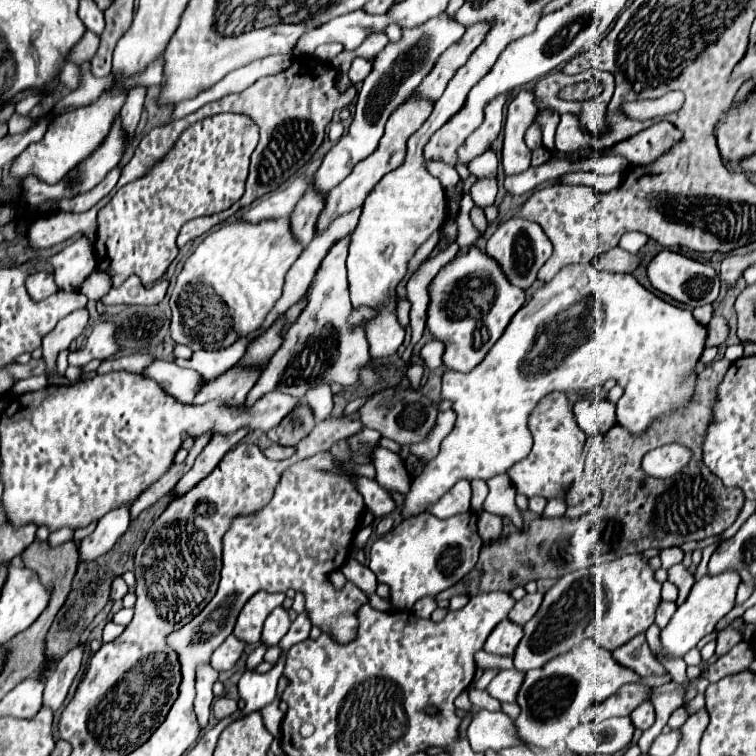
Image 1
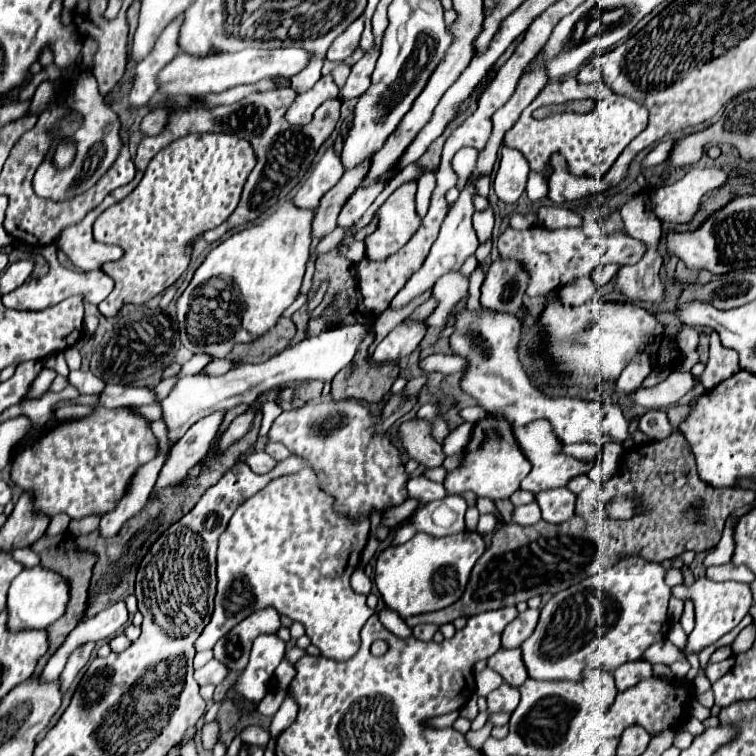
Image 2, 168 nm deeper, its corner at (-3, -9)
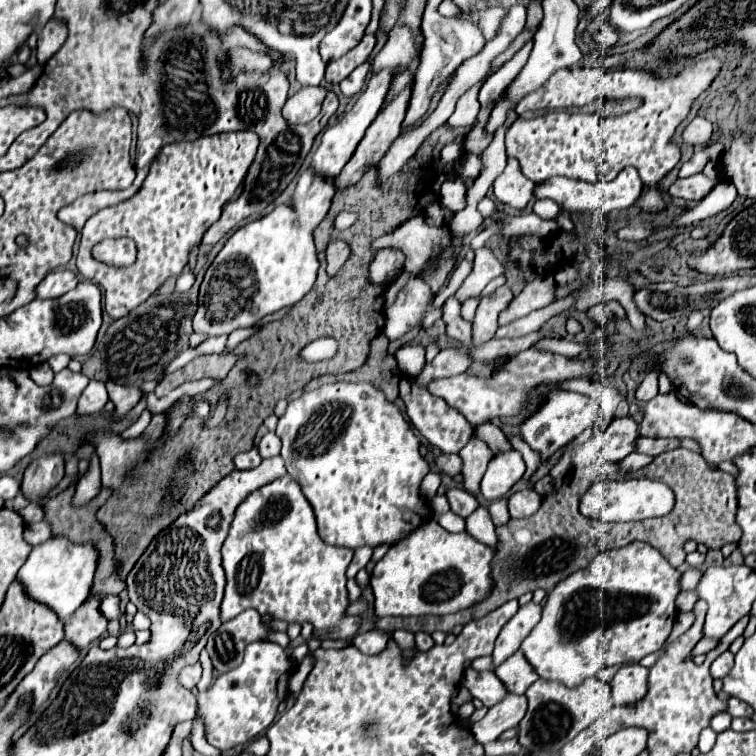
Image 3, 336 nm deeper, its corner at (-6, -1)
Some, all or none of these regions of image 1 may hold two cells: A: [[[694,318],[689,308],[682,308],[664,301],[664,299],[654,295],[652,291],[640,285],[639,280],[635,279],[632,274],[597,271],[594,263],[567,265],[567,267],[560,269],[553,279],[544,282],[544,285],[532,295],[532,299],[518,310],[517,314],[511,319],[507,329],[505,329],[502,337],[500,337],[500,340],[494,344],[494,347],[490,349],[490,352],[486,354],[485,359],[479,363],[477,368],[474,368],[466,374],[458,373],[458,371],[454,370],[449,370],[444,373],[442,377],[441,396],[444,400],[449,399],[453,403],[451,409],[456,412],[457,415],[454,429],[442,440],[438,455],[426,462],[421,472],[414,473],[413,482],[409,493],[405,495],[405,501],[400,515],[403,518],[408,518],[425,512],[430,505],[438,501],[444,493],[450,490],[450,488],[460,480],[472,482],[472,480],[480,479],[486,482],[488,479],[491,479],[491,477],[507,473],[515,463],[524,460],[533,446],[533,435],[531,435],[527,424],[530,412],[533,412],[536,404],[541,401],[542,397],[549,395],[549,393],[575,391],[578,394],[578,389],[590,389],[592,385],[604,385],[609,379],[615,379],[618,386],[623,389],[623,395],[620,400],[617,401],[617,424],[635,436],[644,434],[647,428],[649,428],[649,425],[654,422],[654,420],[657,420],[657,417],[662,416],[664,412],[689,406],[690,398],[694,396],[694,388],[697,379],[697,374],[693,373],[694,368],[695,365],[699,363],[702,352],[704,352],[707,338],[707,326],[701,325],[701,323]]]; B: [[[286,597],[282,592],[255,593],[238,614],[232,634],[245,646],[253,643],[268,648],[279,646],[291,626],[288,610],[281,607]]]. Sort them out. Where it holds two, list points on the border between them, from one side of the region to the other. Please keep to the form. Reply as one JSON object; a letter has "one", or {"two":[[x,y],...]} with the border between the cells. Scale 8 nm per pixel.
{"A":"one","B":{"two":[[280,606],[277,606],[263,621],[259,643]]}}

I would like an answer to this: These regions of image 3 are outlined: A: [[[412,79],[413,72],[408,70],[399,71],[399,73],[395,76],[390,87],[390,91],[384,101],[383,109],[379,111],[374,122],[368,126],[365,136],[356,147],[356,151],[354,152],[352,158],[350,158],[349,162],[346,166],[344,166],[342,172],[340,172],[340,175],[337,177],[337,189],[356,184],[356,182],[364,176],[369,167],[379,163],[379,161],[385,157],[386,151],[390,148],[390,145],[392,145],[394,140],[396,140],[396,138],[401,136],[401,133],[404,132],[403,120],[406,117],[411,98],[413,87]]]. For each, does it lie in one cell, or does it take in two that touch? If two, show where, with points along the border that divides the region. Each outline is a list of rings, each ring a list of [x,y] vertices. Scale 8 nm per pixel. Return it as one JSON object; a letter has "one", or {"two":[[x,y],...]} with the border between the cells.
{"A":{"two":[[411,80],[396,93],[383,107]]}}

